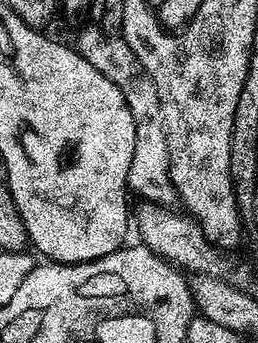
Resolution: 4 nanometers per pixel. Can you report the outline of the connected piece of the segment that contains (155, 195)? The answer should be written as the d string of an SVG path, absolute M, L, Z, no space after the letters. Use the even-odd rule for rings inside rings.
M96 28L83 30L78 35L77 41L75 40L75 48L83 55L83 59L87 59L87 63L91 63L91 67L95 67L95 71L107 75L107 79L111 79L111 83L115 83L115 87L119 87L119 91L123 91L123 99L127 99L127 107L131 107L131 119L135 119L135 155L131 159L129 168L129 193L133 195L138 193L141 196L140 200L145 203L172 206L174 204L172 201L176 202L178 196L169 174L167 131L163 121L163 111L159 107L159 95L155 91L155 83L151 83L147 71L143 71L143 63L139 63L139 59L135 59L135 51L131 51L131 47L127 47L124 39L119 35L110 35L104 28Z

